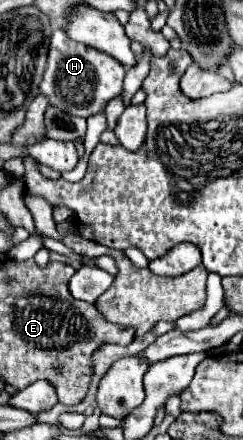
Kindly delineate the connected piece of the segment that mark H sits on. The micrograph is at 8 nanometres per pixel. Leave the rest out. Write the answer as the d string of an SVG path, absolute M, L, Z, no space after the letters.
M56 29L48 47L48 65L40 83L40 93L48 97L52 107L64 109L64 113L72 113L74 117L92 117L104 111L108 101L122 93L126 69L102 51L86 47L82 43L72 41L64 31Z

